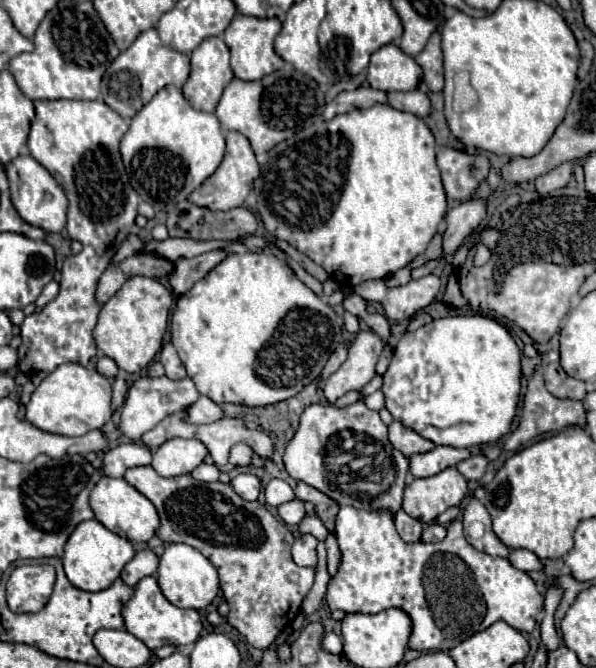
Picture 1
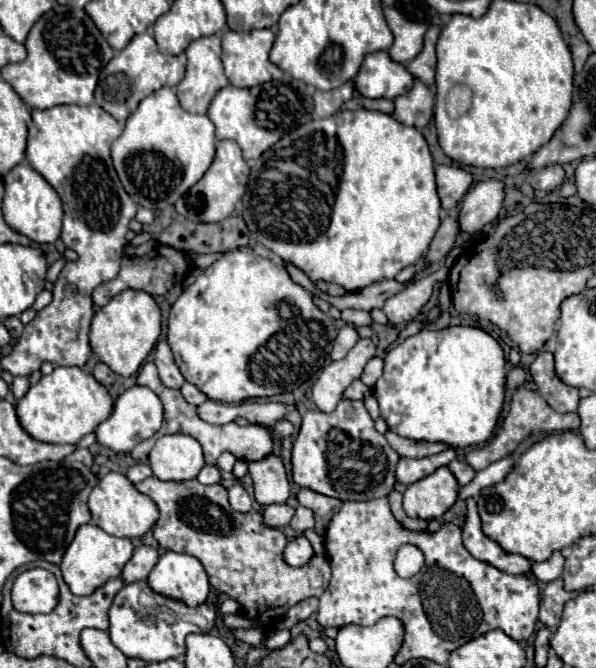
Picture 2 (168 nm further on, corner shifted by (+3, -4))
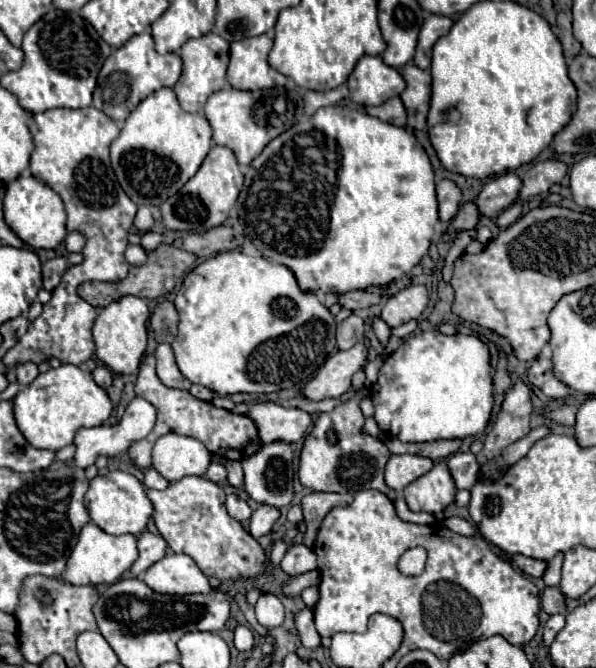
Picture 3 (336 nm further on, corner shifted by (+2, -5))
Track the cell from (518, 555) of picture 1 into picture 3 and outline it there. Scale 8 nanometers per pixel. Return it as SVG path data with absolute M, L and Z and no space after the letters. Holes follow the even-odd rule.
M557 553L551 561L549 561L549 567L543 575L543 581L547 587L557 587L559 585L559 579L561 579L561 565L563 565L563 553Z

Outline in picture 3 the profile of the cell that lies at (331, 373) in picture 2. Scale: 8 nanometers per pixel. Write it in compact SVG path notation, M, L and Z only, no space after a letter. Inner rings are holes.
M363 343L353 345L347 351L331 355L319 373L303 387L303 395L311 401L327 397L341 397L351 387L351 377L367 363L367 347Z

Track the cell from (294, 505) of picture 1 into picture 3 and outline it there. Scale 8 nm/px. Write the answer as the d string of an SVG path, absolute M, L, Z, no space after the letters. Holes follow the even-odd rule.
M259 505L259 509L255 509L249 519L249 533L255 539L263 537L273 529L277 519L279 519L279 509L275 509L271 505Z

